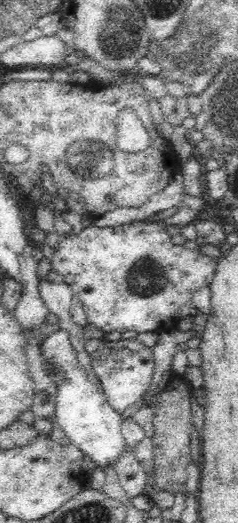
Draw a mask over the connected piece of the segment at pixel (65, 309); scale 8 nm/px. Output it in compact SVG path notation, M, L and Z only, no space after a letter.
M41 279L39 281L39 289L48 312L58 316L58 324L61 329L70 333L70 342L74 349L78 351L78 360L84 369L86 369L88 378L103 393L99 379L97 379L96 374L92 371L91 355L84 351L86 339L84 338L81 326L77 325L71 318L70 307L72 307L72 299L75 299L74 291L68 283L53 283L48 279Z

